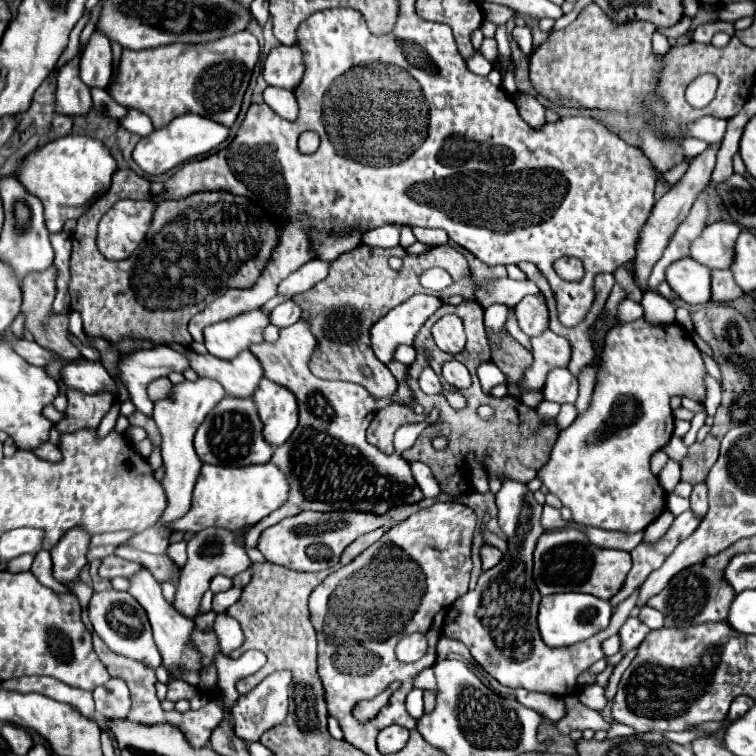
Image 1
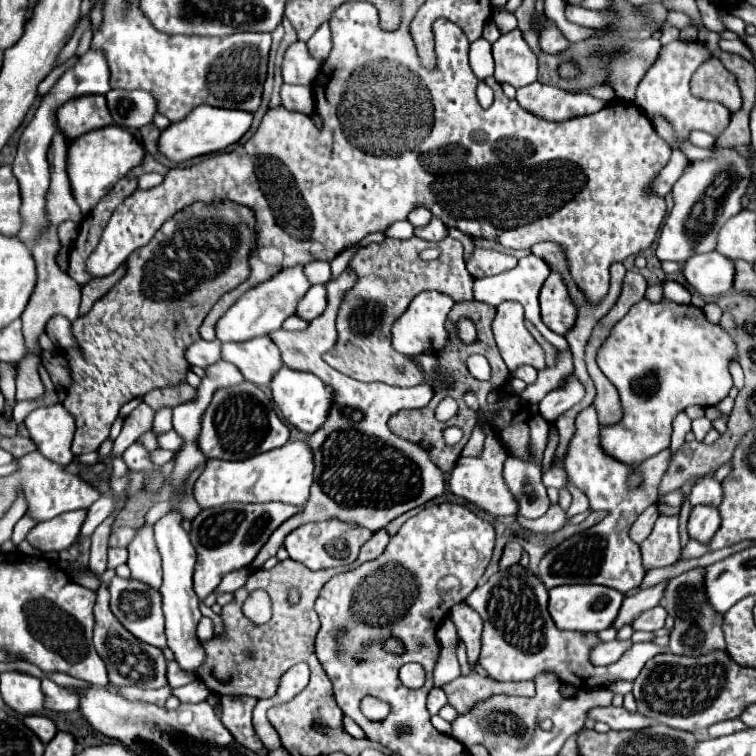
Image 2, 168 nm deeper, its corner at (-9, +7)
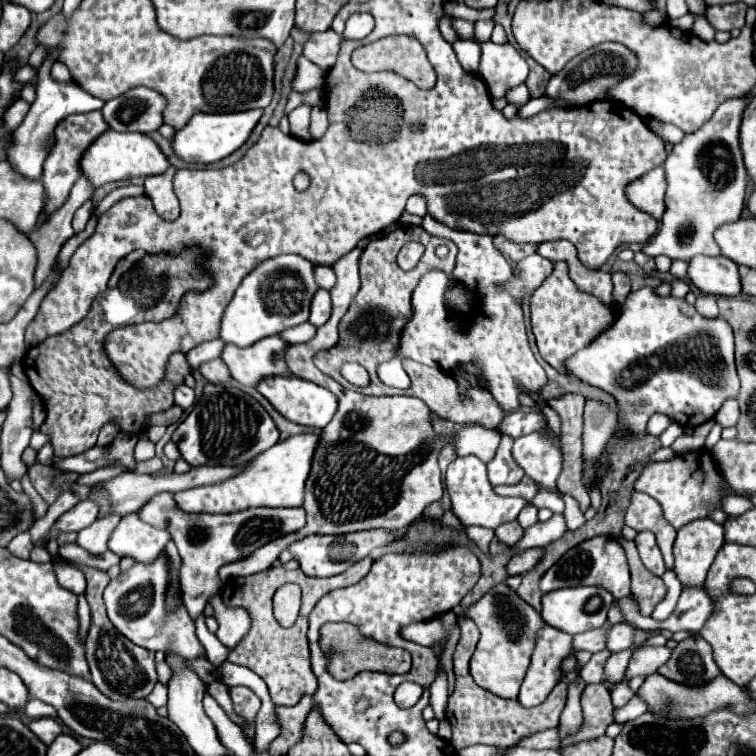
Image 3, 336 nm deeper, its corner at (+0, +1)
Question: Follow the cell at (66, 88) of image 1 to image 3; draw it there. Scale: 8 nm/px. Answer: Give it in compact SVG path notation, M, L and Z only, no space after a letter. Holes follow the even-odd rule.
M90 111L90 113L80 113L80 115L70 115L66 117L64 121L58 123L56 127L56 145L54 145L54 151L48 153L46 161L44 161L44 171L42 171L42 183L46 187L46 195L48 195L48 201L46 201L46 219L56 211L60 209L68 195L70 195L70 189L72 185L76 183L76 179L82 175L82 169L80 169L80 159L84 155L84 151L108 129L108 123L104 121L102 113L100 111Z

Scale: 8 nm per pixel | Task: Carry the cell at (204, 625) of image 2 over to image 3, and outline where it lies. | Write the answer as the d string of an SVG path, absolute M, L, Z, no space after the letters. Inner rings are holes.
M160 551L154 563L150 565L138 563L110 581L110 585L104 591L108 619L124 637L128 637L132 643L148 651L164 651L164 653L174 651L174 655L182 655L186 659L202 657L204 647L196 637L194 621L190 619L184 605L178 607L178 611L166 611L168 589L170 589L168 557L164 551Z

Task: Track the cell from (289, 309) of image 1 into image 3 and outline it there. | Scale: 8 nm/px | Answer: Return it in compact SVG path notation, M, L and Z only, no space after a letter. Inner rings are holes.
M318 289L318 293L312 299L312 309L310 309L310 323L320 327L330 319L330 307L332 307L332 299L330 299L330 291L326 289Z

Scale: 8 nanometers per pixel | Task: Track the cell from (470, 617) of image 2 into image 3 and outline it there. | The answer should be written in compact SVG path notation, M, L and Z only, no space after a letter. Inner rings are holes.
M470 619L460 621L460 641L456 645L452 659L456 678L455 687L454 693L448 699L448 707L446 707L446 719L452 725L452 739L450 739L452 745L458 751L464 747L470 747L470 745L478 745L478 743L496 745L496 747L512 747L518 741L522 741L538 731L546 731L546 729L556 727L560 713L562 713L562 707L566 705L568 685L558 683L552 689L552 693L548 695L548 699L542 705L532 707L532 709L526 709L518 701L508 701L508 699L502 699L502 697L482 689L480 685L474 683L474 679L468 671L468 663L470 663L470 657L472 657L476 645L478 645L478 639L480 639L478 627Z

